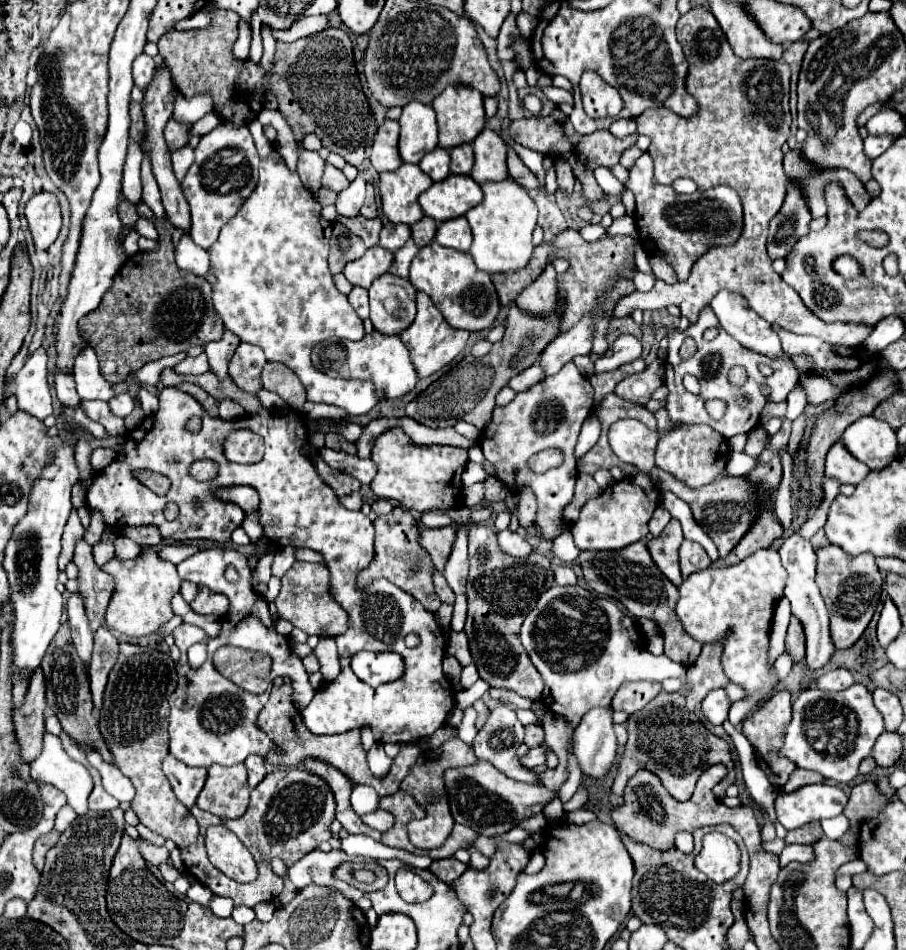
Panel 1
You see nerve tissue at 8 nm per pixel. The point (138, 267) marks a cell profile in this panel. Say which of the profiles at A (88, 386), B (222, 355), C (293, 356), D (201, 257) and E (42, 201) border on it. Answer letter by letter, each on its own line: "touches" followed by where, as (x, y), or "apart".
A: touches (98, 364)
B: touches (216, 339)
C: touches (216, 309)
D: touches (182, 269)
E: apart

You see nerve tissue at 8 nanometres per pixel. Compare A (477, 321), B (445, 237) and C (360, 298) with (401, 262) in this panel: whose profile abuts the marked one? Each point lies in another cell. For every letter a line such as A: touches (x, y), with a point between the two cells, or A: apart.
A: touches (411, 262)
B: apart
C: apart

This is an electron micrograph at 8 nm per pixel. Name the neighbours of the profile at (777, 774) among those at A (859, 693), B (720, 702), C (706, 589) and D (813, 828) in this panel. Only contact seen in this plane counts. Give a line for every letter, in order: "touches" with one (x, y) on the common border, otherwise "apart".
A: touches (784, 738)
B: apart
C: touches (747, 716)
D: apart

